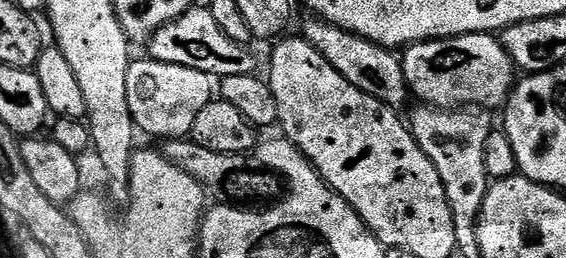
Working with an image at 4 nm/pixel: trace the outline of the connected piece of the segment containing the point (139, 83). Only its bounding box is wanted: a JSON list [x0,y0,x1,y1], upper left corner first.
[128,58,216,142]

